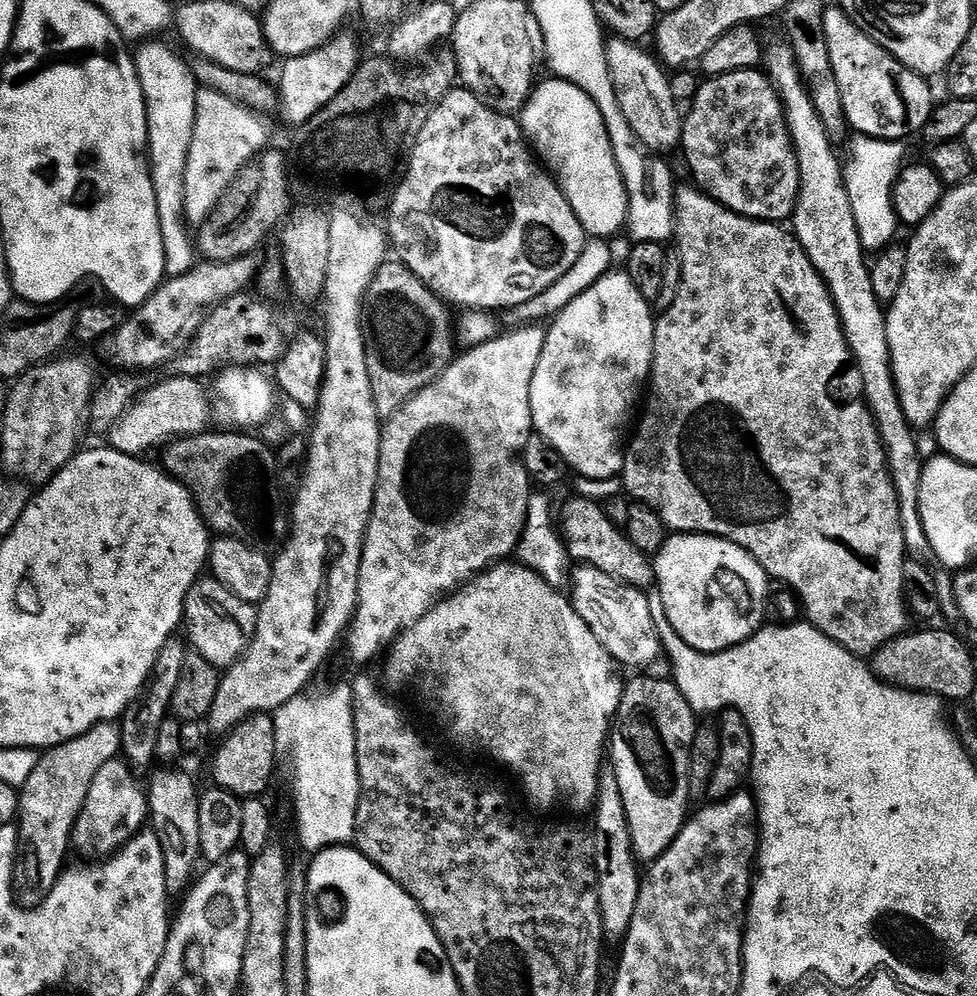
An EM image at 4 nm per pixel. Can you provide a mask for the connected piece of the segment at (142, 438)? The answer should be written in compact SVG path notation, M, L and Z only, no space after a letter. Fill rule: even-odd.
M175 379L158 385L144 397L141 395L125 412L124 417L110 429L110 447L113 453L120 455L121 452L124 455L121 457L124 458L140 458L143 452L148 452L159 444L164 446L177 438L195 438L209 431L208 420L204 417L204 400L200 397L199 390L192 385L195 383Z

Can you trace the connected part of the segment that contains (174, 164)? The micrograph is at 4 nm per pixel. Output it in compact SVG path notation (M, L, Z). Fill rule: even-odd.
M144 42L139 45L140 49L135 49L134 59L136 62L136 73L140 79L142 86L142 94L144 95L144 105L146 106L146 114L148 115L148 151L146 153L150 161L150 171L152 173L151 195L158 202L158 210L160 211L160 222L164 225L165 233L172 234L179 224L184 220L184 183L186 182L186 162L190 154L190 142L194 138L194 126L196 125L196 94L198 85L195 80L186 72L185 68L176 60L175 56L168 50L164 44L148 44L152 42Z

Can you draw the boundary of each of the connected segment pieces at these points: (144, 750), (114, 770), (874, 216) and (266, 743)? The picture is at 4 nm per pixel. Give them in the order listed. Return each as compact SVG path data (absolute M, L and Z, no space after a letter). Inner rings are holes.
M170 639L166 642L166 646L162 646L152 667L152 675L149 676L147 684L142 689L142 695L133 700L132 705L119 721L120 750L123 759L133 769L153 767L151 764L156 756L156 747L160 744L160 731L164 728L164 719L169 719L174 690L178 690L178 677L182 675L182 666L189 653L185 641L179 639Z
M123 759L106 762L102 770L90 782L90 794L76 816L76 825L72 827L71 847L88 856L111 858L117 851L129 844L149 823L148 797L145 789L136 782L133 769Z
M859 134L850 142L848 160L843 167L844 185L849 196L854 222L861 246L867 253L881 253L898 229L896 212L893 209L892 190L903 172L907 145L903 141L882 141Z
M261 714L239 724L233 732L223 737L220 749L212 760L212 776L215 787L237 798L260 798L272 784L276 772L276 726L273 717Z

